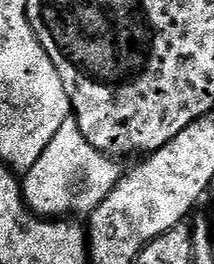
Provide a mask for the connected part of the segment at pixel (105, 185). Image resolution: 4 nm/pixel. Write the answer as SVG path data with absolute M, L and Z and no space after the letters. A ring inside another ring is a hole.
M69 118L62 122L58 134L50 138L50 146L42 150L42 158L38 158L38 162L34 162L34 166L23 173L24 203L41 218L87 218L120 180L122 168L116 164L119 163L113 157L90 146L82 130L78 130L78 122Z

